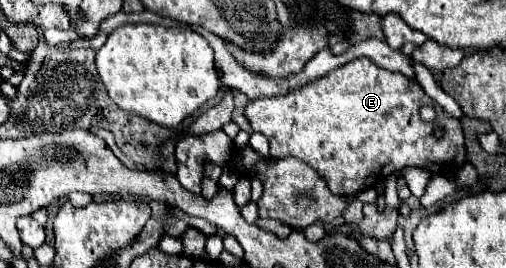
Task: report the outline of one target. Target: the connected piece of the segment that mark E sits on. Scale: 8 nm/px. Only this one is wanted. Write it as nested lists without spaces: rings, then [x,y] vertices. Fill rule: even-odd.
[[[365,57],[349,61],[329,71],[327,75],[289,91],[287,95],[249,101],[243,115],[251,123],[253,131],[263,133],[267,137],[273,157],[297,157],[307,165],[315,167],[321,175],[325,175],[333,195],[355,195],[367,187],[373,187],[377,177],[379,181],[383,181],[393,171],[405,167],[421,167],[431,173],[453,175],[465,165],[467,157],[465,135],[459,119],[447,115],[443,109],[437,109],[435,101],[425,95],[417,81],[407,79],[403,73],[381,69]],[[423,105],[431,105],[437,111],[435,123],[425,123],[419,117],[419,109]],[[435,125],[441,125],[445,129],[441,141],[435,141],[433,137]]]

